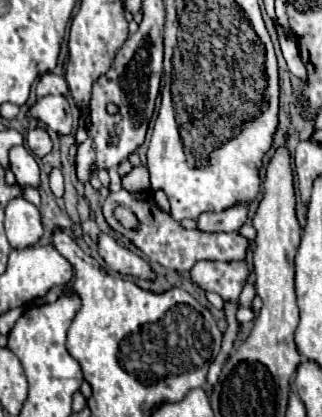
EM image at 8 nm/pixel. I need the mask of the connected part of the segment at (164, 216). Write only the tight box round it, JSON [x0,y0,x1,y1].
[102,190,248,272]

